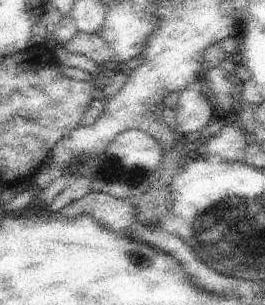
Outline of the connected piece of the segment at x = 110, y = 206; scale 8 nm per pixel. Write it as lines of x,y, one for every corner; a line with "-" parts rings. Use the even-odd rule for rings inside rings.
90,192
60,210
67,218
78,214
91,214
97,222
118,233
131,230
135,225
137,208
130,199
119,200
104,192

